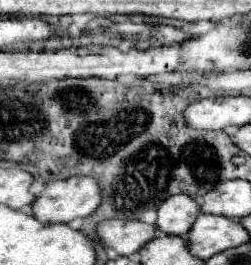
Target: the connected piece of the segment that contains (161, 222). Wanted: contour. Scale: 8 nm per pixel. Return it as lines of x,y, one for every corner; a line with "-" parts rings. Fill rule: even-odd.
175,194
167,198
157,210
157,228
165,234
185,236
191,226
195,224
195,218
199,214
199,204
187,194

